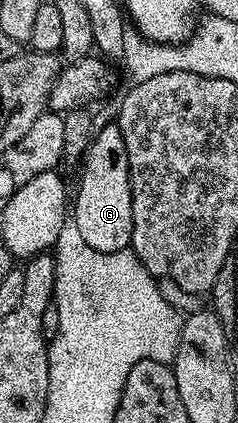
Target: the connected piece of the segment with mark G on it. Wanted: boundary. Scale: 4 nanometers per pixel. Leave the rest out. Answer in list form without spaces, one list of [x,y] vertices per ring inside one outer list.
[[[110,121],[107,127],[99,126],[95,130],[94,140],[85,153],[81,167],[82,180],[78,183],[78,196],[72,199],[72,221],[76,229],[80,229],[80,237],[84,237],[92,249],[100,249],[100,253],[127,250],[134,228],[130,166],[128,149],[124,149],[124,137],[117,122]]]

